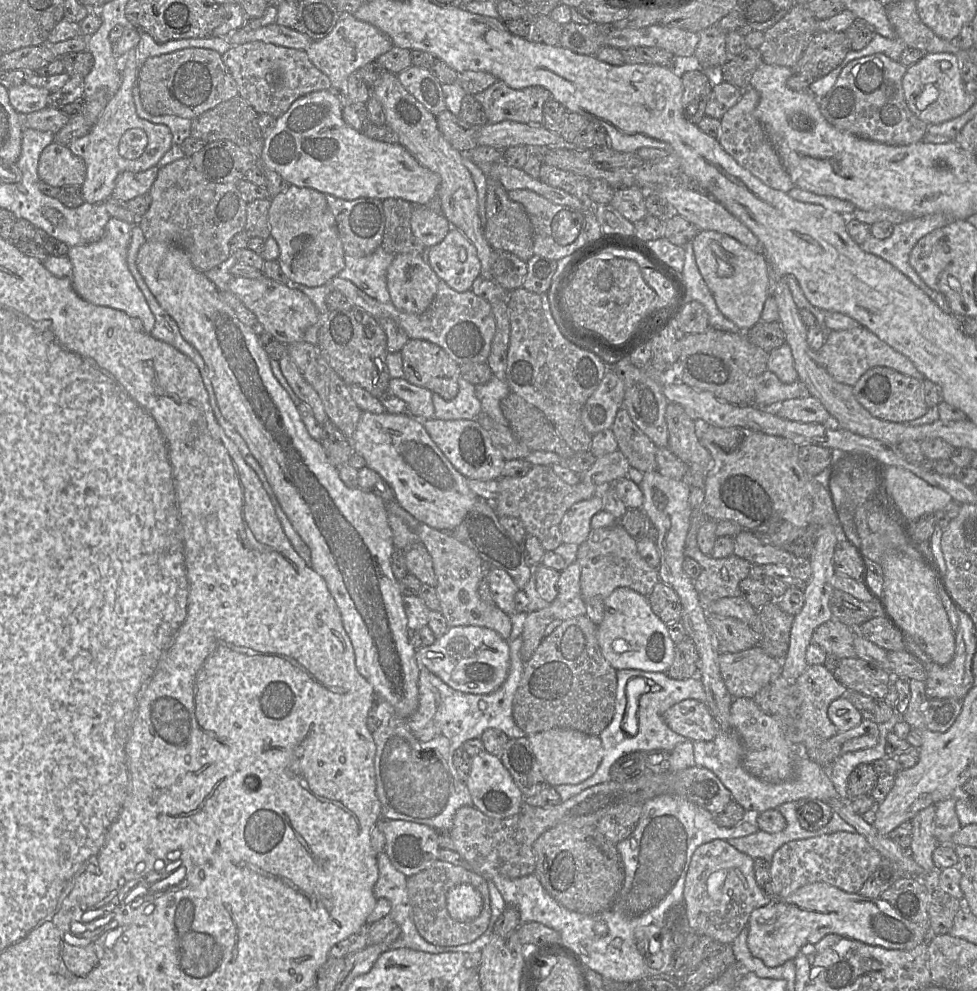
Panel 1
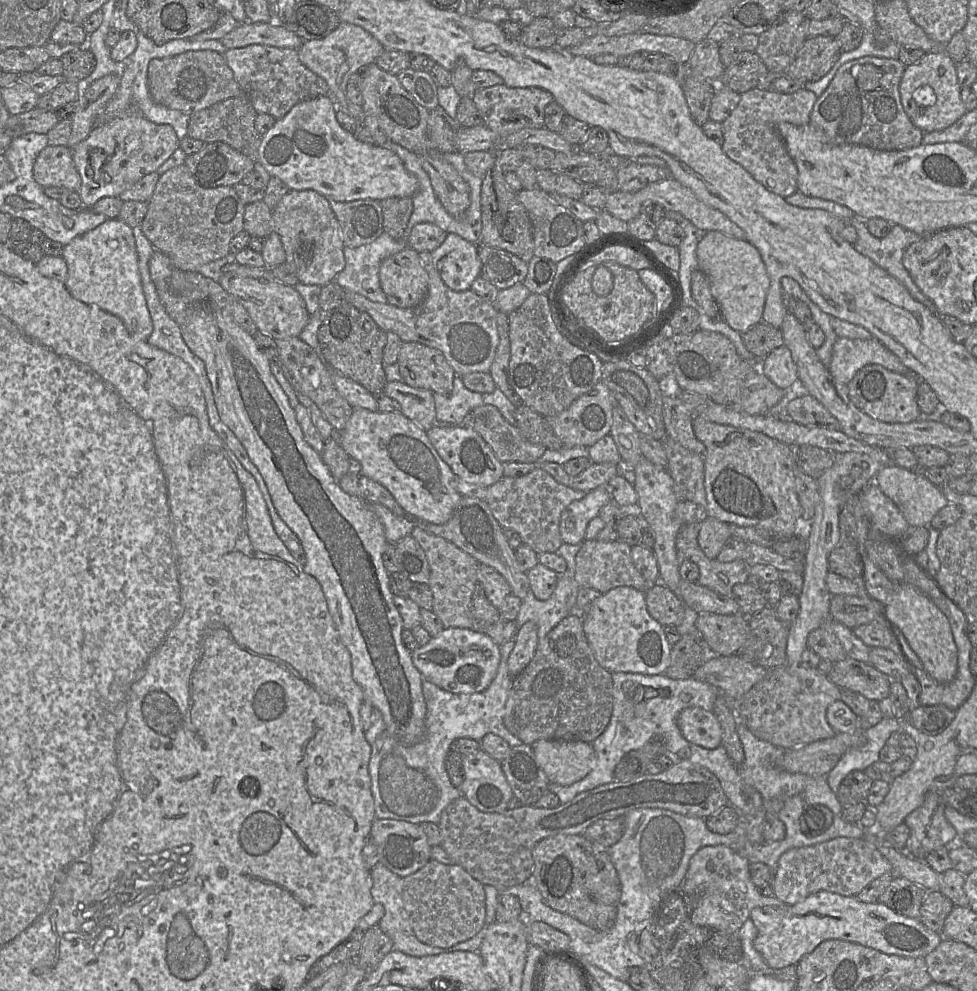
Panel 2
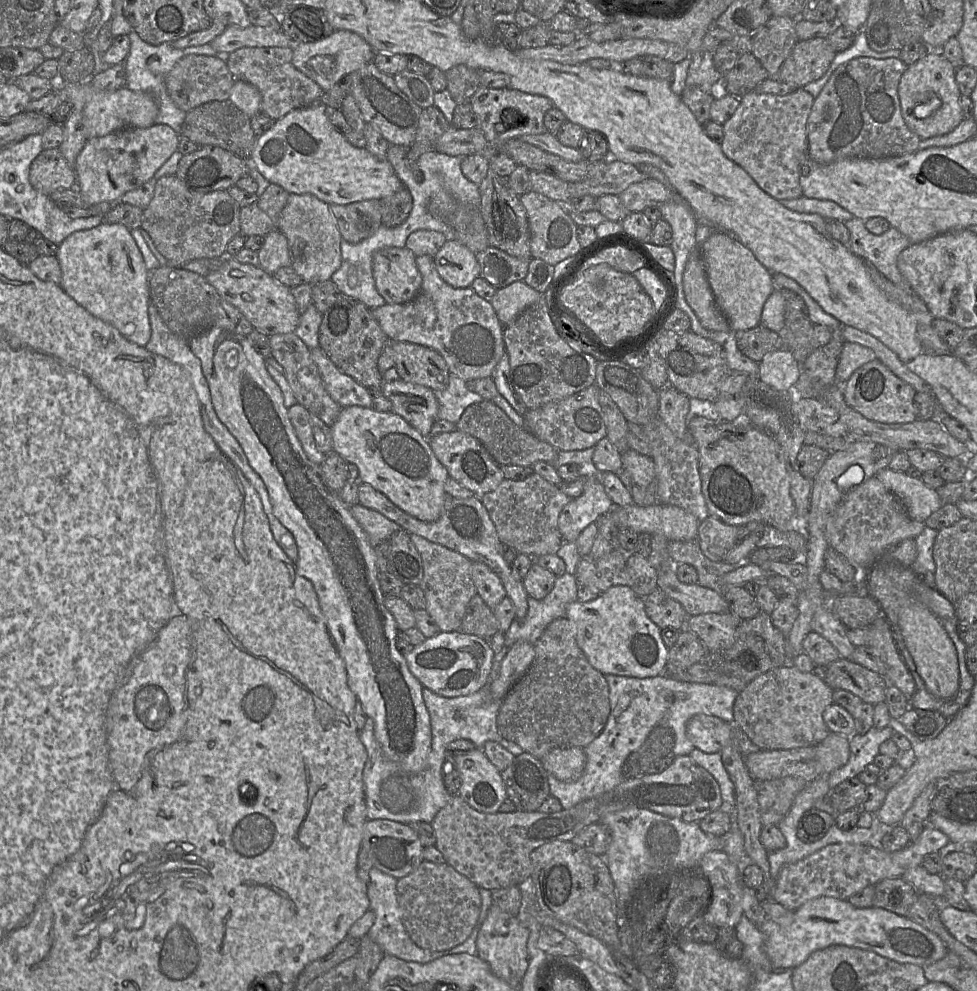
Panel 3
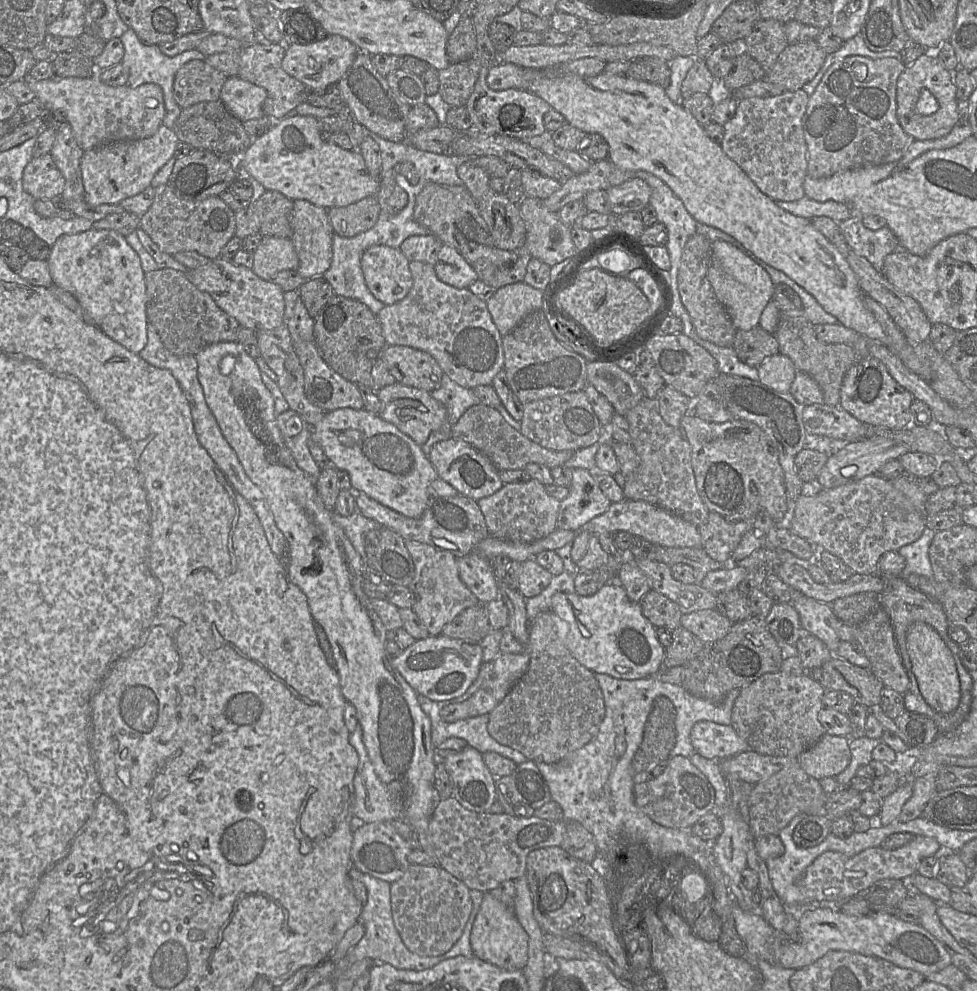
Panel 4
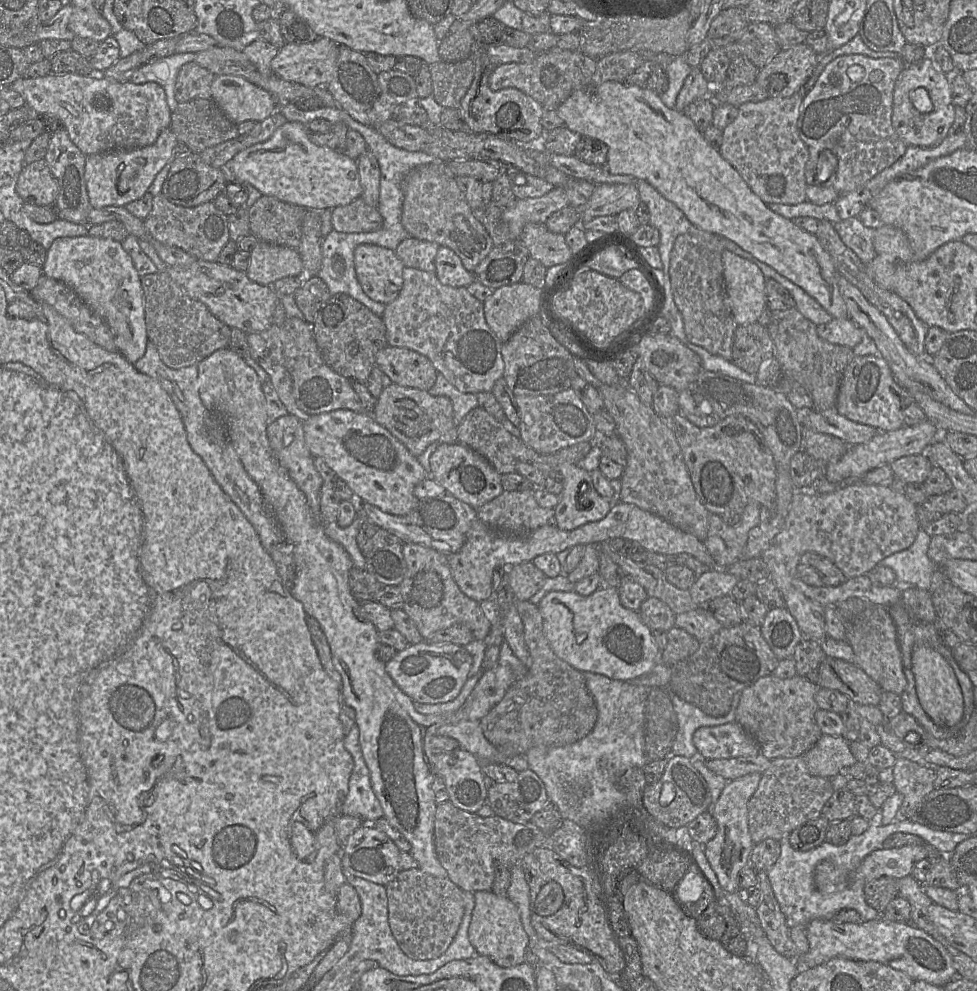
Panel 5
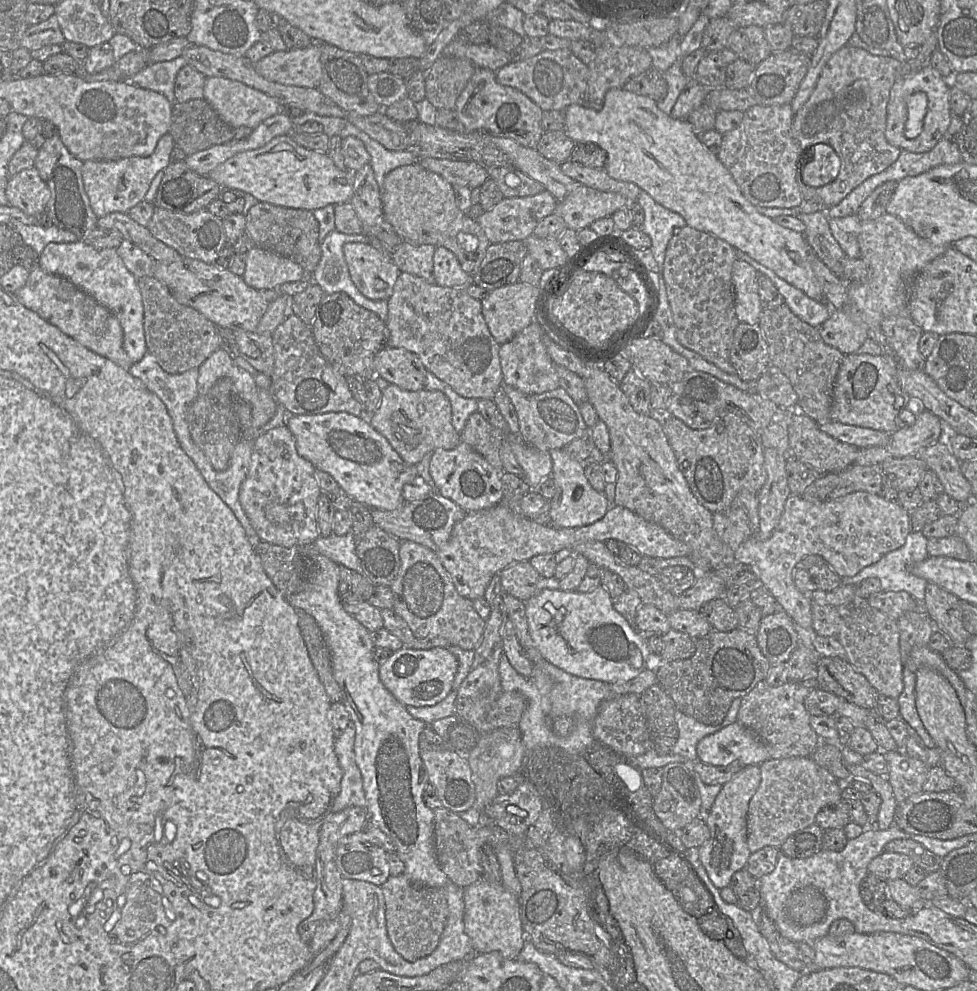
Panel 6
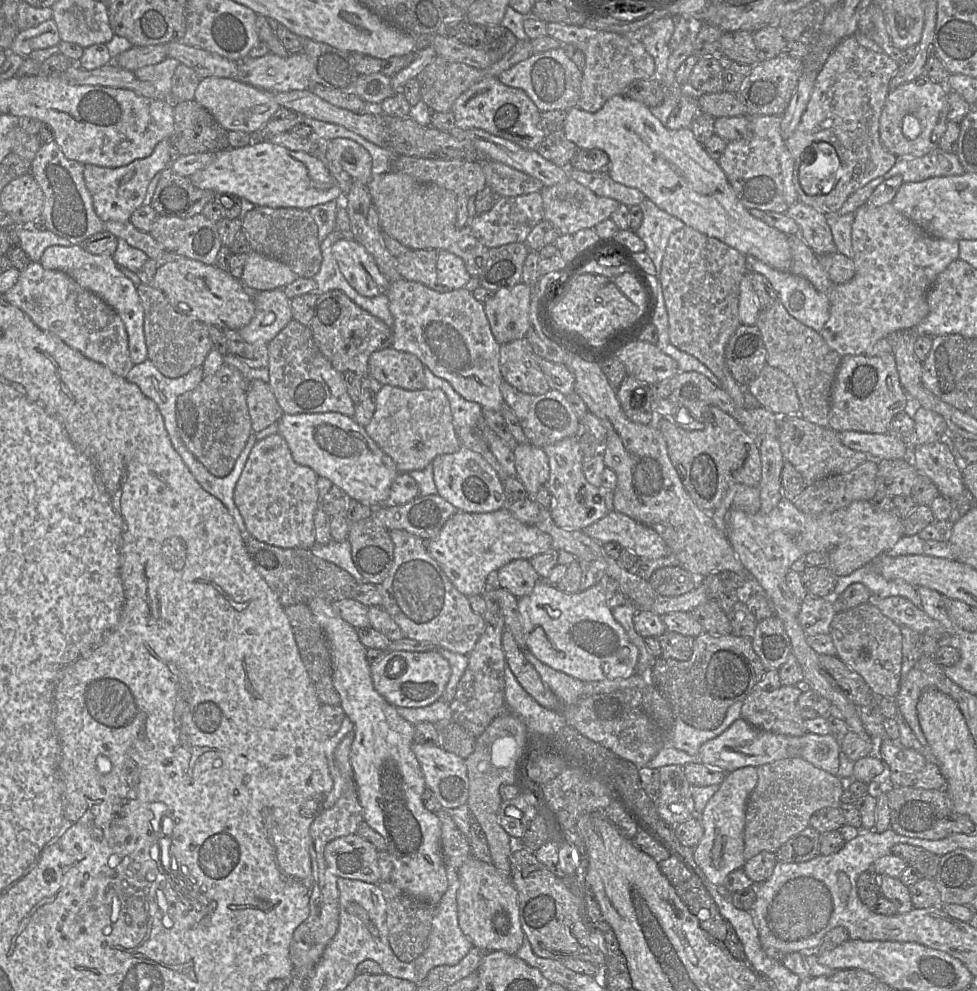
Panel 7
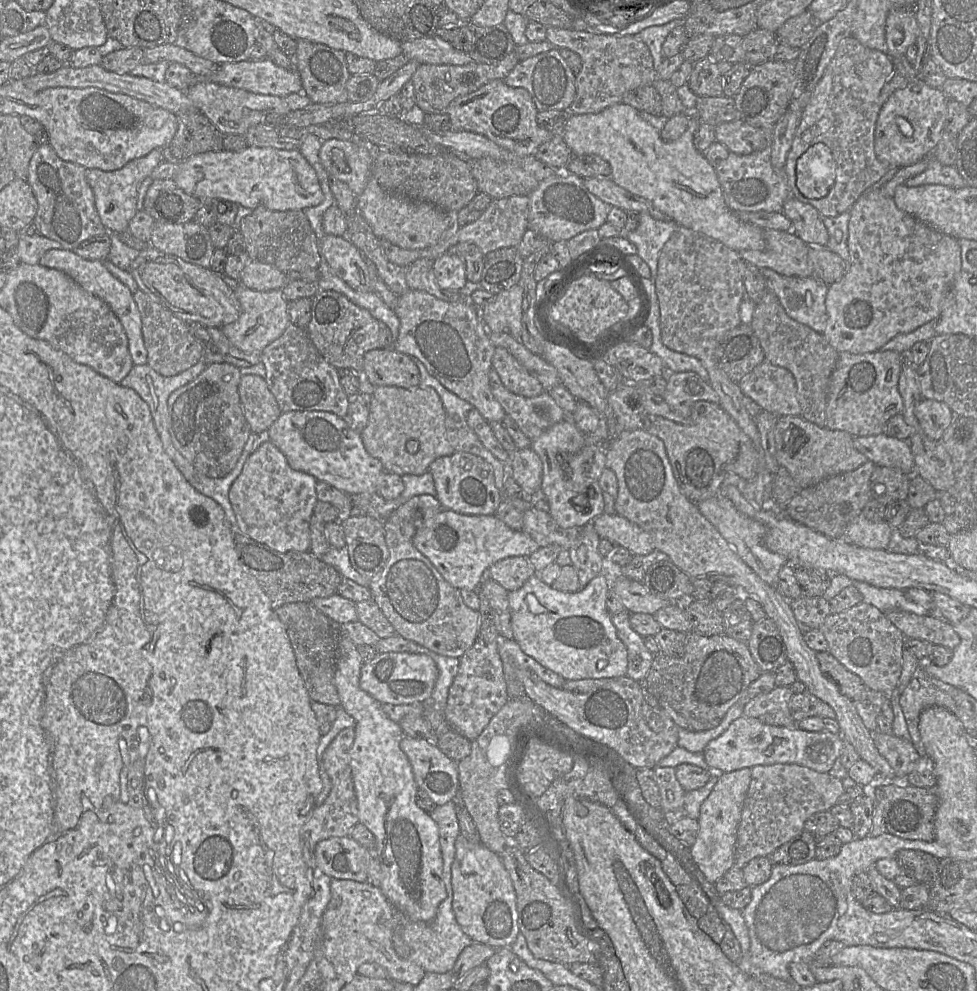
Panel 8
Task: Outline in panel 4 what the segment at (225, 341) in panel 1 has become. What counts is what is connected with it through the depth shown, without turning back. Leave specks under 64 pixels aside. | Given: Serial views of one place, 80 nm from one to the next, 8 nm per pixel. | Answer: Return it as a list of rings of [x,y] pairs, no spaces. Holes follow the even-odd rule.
[[[237,341],[209,345],[197,353],[195,358],[198,363],[198,380],[203,388],[206,404],[225,439],[236,452],[246,474],[264,494],[274,521],[287,540],[288,578],[305,594],[315,623],[321,625],[327,634],[342,694],[356,708],[363,731],[363,742],[375,772],[390,792],[399,798],[403,807],[403,820],[418,834],[421,849],[435,857],[429,822],[441,799],[434,788],[438,757],[431,742],[431,720],[422,710],[418,694],[394,668],[392,658],[386,652],[387,629],[362,587],[364,560],[343,529],[334,523],[332,512],[325,508],[317,493],[316,481],[297,466],[286,447],[276,423],[274,398],[263,383],[255,360]]]

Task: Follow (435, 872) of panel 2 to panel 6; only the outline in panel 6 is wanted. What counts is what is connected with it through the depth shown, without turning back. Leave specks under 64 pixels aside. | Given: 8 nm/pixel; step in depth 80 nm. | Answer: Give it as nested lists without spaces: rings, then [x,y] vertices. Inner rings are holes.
[[[404,873],[390,876],[380,887],[386,905],[387,933],[395,950],[409,962],[430,955],[439,944],[449,914],[445,887],[414,885]]]

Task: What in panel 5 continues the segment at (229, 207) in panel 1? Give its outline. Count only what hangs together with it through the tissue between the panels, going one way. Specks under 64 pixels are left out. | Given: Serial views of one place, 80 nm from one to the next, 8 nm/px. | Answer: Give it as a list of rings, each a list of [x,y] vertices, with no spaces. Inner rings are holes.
[[[159,193],[153,197],[152,210],[143,222],[146,230],[157,241],[180,248],[198,260],[217,262],[221,250],[230,240],[228,216],[217,209],[213,201],[195,207],[183,207],[172,204]]]

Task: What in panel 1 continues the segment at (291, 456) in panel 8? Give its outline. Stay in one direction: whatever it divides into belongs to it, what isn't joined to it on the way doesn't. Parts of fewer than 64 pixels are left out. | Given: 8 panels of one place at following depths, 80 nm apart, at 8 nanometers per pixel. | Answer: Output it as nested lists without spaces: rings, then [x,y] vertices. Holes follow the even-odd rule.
[[[362,411],[356,429],[350,439],[353,451],[362,456],[368,468],[377,472],[392,488],[395,500],[421,524],[443,532],[451,532],[464,520],[478,501],[469,486],[468,479],[458,472],[440,451],[424,428],[422,421],[408,413],[374,414]]]

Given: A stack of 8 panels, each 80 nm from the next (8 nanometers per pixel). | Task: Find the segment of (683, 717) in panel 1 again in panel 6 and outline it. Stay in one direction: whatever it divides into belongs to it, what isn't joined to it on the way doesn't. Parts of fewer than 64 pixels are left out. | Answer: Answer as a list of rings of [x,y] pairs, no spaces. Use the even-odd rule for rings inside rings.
[[[738,721],[702,738],[697,744],[697,756],[701,762],[714,766],[727,766],[731,763],[739,763],[742,766],[760,766],[770,759],[765,744]]]

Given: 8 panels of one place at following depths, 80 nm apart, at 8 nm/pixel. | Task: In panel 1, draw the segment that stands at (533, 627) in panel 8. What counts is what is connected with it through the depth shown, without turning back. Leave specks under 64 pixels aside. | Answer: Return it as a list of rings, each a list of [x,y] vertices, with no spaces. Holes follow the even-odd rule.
[[[627,587],[616,588],[607,598],[603,600],[604,605],[604,618],[602,622],[597,626],[597,640],[603,657],[606,661],[616,670],[622,669],[637,669],[646,672],[661,672],[666,673],[674,661],[675,655],[675,643],[670,638],[667,625],[662,622],[652,611],[648,597],[634,591]]]

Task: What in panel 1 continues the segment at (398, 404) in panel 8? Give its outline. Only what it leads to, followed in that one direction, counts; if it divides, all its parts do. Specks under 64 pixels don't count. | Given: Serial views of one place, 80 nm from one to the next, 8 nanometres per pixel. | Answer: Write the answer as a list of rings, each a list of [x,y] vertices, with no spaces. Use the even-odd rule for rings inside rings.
[[[390,378],[388,390],[407,404],[407,413],[423,421],[434,417],[432,392],[404,378]]]

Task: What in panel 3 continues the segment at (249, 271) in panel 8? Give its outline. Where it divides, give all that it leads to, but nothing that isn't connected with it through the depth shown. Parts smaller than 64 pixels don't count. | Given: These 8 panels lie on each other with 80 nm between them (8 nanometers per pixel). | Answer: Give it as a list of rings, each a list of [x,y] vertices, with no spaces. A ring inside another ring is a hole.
[[[274,229],[264,236],[264,243],[258,251],[259,267],[270,275],[279,268],[291,266],[286,236]]]

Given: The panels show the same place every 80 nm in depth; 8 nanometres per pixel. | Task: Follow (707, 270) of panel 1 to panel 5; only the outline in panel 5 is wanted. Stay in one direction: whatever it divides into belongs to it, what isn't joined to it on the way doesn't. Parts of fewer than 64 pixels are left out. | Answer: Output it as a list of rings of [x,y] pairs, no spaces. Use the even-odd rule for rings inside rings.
[[[729,250],[722,253],[726,305],[738,326],[756,323],[767,308],[766,277],[760,268]]]

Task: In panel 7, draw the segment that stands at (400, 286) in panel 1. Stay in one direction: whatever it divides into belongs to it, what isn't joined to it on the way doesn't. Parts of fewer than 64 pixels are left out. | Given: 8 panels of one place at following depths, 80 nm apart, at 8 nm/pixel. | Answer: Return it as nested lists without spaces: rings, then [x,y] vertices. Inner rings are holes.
[[[341,239],[333,244],[332,254],[342,275],[360,295],[374,297],[387,292],[391,283],[361,244]]]

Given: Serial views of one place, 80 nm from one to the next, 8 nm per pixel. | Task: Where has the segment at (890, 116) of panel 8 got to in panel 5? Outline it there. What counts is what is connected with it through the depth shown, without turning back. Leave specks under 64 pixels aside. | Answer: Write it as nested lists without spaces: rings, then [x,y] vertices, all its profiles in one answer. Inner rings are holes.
[[[929,54],[919,62],[906,65],[893,91],[892,126],[899,139],[907,146],[937,146],[949,134],[954,118],[951,76],[941,72]]]

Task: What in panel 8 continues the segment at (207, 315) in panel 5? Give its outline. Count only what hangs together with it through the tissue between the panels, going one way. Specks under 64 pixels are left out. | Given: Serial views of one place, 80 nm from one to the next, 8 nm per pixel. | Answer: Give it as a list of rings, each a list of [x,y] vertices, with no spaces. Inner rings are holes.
[[[138,289],[133,294],[141,315],[142,336],[147,350],[147,364],[162,376],[175,376],[199,362],[204,356],[204,344],[193,335],[188,323]]]

